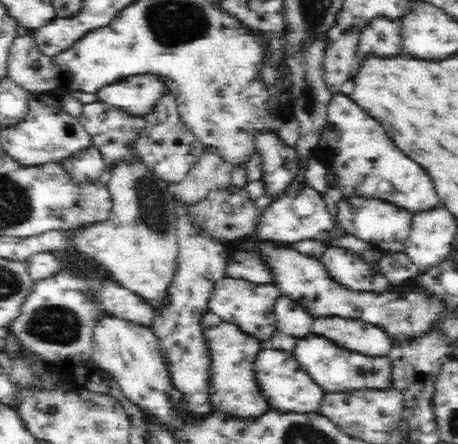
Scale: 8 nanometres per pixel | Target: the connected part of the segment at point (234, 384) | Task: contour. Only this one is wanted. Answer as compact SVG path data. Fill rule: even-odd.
M213 312L203 315L201 325L204 326L213 357L213 368L211 368L213 376L210 386L212 406L233 416L257 416L267 411L267 408L271 408L255 376L255 362L263 350L262 341Z

